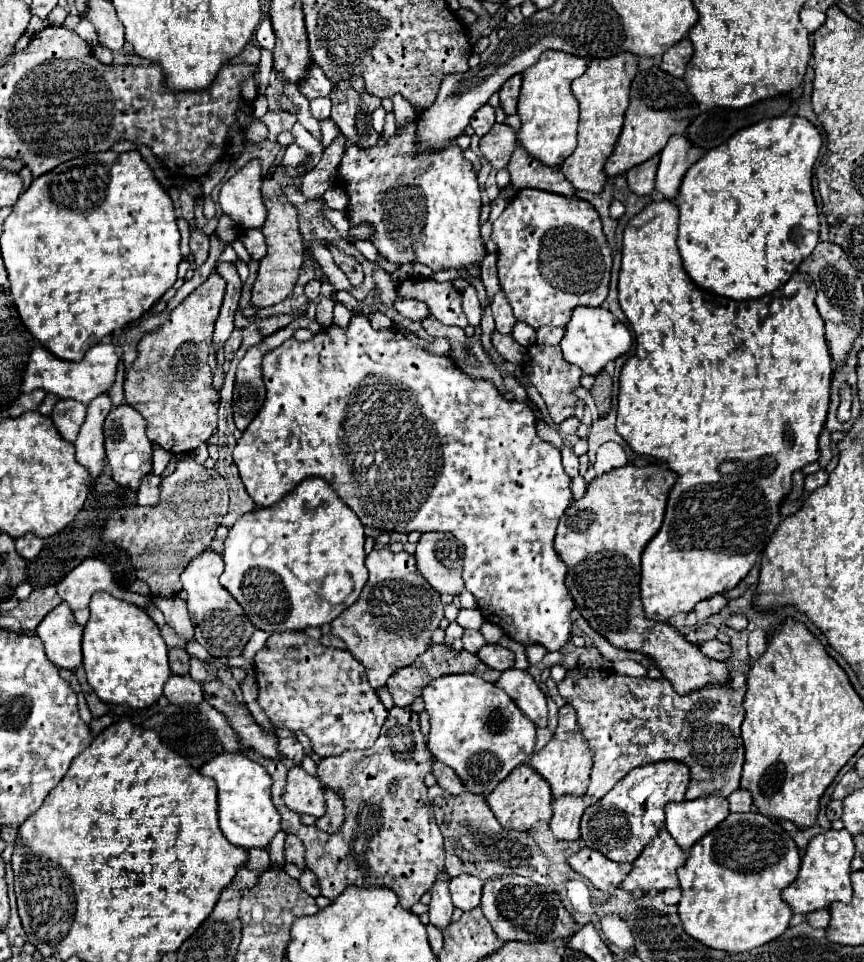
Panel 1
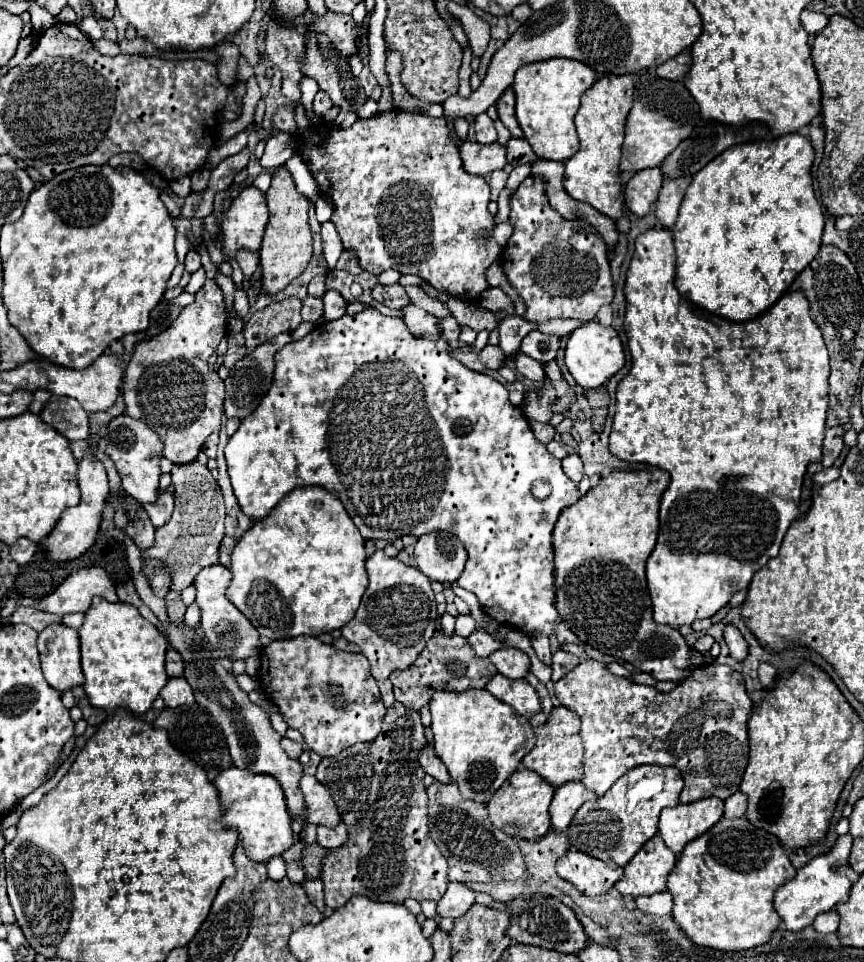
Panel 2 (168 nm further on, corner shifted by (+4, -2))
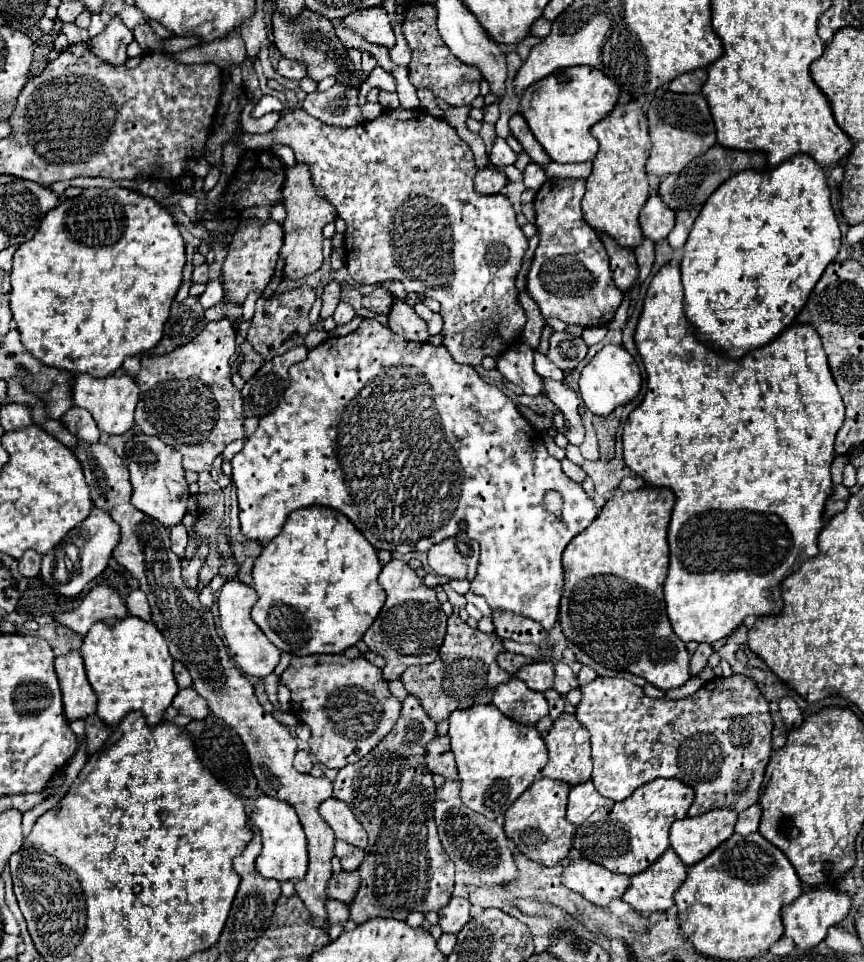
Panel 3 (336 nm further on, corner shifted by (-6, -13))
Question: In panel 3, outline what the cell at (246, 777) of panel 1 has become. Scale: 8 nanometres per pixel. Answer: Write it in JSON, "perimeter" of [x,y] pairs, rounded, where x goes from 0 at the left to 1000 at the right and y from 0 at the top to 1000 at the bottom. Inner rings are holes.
{"perimeter":[[[301,826],[294,831],[287,831],[287,837],[292,841],[289,845],[289,858],[301,862],[303,866],[303,887],[296,893],[296,903],[308,914],[326,916],[345,916],[352,914],[356,905],[356,887],[354,887],[354,868],[350,864],[350,858],[343,849],[343,843],[338,837],[324,831],[315,831],[310,826]]]}

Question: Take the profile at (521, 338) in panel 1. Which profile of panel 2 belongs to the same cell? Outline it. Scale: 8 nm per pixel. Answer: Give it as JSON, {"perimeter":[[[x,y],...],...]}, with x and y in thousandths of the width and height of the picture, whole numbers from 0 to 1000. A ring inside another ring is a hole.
{"perimeter":[[[616,343],[613,347],[609,347],[609,351],[604,353],[604,360],[602,360],[602,364],[606,368],[611,368],[613,372],[618,372],[623,376],[641,374],[646,362],[648,362],[648,351],[627,347],[625,343]]]}

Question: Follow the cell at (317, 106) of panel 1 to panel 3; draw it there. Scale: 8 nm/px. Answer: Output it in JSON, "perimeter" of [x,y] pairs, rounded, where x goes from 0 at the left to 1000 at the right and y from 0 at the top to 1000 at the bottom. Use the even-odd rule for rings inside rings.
{"perimeter":[[[389,86],[377,95],[363,95],[363,97],[354,99],[354,103],[350,107],[350,113],[354,117],[359,117],[361,122],[368,122],[373,128],[377,128],[382,132],[410,132],[410,130],[414,130],[419,126],[414,101],[417,101],[414,90],[403,88],[403,86]]]}

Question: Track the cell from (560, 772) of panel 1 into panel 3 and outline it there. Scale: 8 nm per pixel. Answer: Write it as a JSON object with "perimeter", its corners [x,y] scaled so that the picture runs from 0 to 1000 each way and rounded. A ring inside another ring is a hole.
{"perimeter":[[[650,741],[637,760],[630,762],[630,772],[634,777],[637,789],[632,793],[632,797],[627,799],[630,808],[637,810],[648,810],[655,812],[660,816],[669,816],[683,810],[685,806],[685,789],[683,789],[683,764],[681,760],[669,752],[669,747],[664,743]]]}

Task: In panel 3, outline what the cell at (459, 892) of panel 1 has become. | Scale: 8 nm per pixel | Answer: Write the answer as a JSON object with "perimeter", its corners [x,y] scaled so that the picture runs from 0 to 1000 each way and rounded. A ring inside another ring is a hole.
{"perimeter":[[[523,932],[516,943],[507,947],[507,962],[514,970],[532,970],[532,966],[544,957],[544,937],[535,932]]]}

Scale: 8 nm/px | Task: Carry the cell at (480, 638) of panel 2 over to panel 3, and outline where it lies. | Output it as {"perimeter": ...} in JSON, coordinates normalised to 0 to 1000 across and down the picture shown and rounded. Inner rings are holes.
{"perimeter":[[[579,679],[579,681],[576,681],[576,691],[579,691],[583,698],[588,698],[590,702],[597,702],[604,691],[616,689],[616,687],[618,687],[616,683],[606,683],[606,681],[597,681],[597,679]]]}

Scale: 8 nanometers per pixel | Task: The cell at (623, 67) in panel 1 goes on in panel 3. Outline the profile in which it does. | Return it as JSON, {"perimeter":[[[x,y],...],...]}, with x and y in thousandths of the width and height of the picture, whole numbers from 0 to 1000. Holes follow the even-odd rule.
{"perimeter":[[[736,105],[713,109],[713,113],[694,128],[685,132],[685,138],[694,147],[694,157],[688,165],[683,184],[678,186],[678,203],[674,207],[676,230],[692,242],[701,242],[718,257],[736,259],[745,244],[738,234],[738,221],[752,205],[748,167],[752,163],[750,126]]]}

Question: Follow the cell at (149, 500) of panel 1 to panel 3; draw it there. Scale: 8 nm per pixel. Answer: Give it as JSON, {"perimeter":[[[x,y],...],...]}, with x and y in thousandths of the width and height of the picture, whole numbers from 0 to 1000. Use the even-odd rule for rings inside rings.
{"perimeter":[[[208,544],[208,546],[201,546],[199,550],[197,550],[197,562],[199,562],[199,573],[208,579],[208,581],[213,581],[215,579],[215,564],[218,564],[218,554],[215,554],[215,550],[213,550],[213,546]]]}

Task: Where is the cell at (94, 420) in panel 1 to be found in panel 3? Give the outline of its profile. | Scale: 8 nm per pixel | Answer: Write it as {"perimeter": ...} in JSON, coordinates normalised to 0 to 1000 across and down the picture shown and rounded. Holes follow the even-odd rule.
{"perimeter":[[[106,529],[100,542],[95,542],[88,550],[83,550],[60,573],[56,573],[49,579],[46,600],[56,610],[65,612],[76,623],[86,623],[106,602],[111,602],[123,591],[137,562],[139,562],[139,548],[127,540],[125,533]]]}

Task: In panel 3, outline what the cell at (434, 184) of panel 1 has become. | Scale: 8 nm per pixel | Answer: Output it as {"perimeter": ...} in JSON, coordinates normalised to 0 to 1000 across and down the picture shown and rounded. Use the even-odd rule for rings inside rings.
{"perimeter":[[[343,113],[336,115],[331,120],[324,122],[322,130],[317,136],[308,138],[308,140],[280,140],[278,142],[278,151],[282,155],[296,155],[296,153],[306,153],[313,155],[317,149],[329,149],[333,151],[345,169],[354,169],[359,172],[361,184],[363,184],[363,192],[373,199],[373,203],[377,203],[384,213],[391,217],[391,226],[398,228],[400,232],[400,242],[398,242],[398,259],[400,259],[400,280],[405,284],[405,288],[412,294],[421,294],[421,296],[433,296],[433,294],[444,294],[449,290],[458,290],[465,292],[470,302],[477,305],[486,305],[493,309],[502,309],[509,317],[519,315],[519,327],[514,330],[514,340],[509,344],[512,348],[512,359],[523,367],[525,375],[537,377],[537,379],[556,379],[560,371],[572,371],[579,373],[595,357],[602,354],[604,342],[609,338],[609,325],[600,315],[600,300],[597,300],[597,286],[604,278],[604,267],[611,259],[611,248],[606,244],[606,240],[602,238],[602,234],[597,232],[597,221],[590,213],[590,209],[583,203],[569,203],[569,205],[556,205],[546,190],[549,190],[549,182],[551,182],[551,174],[549,174],[549,161],[546,155],[542,153],[539,147],[535,147],[530,142],[530,138],[514,126],[514,124],[505,124],[500,120],[495,120],[493,115],[486,113],[449,113],[444,115],[440,122],[435,122],[433,126],[419,126],[412,132],[403,132],[403,134],[394,134],[394,132],[382,132],[375,130],[373,126],[368,126],[366,122],[359,122],[352,113]]]}

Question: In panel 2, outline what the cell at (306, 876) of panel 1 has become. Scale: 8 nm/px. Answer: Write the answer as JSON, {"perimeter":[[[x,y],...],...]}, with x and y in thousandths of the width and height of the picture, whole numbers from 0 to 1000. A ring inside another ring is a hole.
{"perimeter":[[[366,913],[366,915],[352,915],[350,917],[350,923],[354,925],[359,938],[363,938],[363,942],[375,948],[375,925],[373,925],[373,915]]]}

